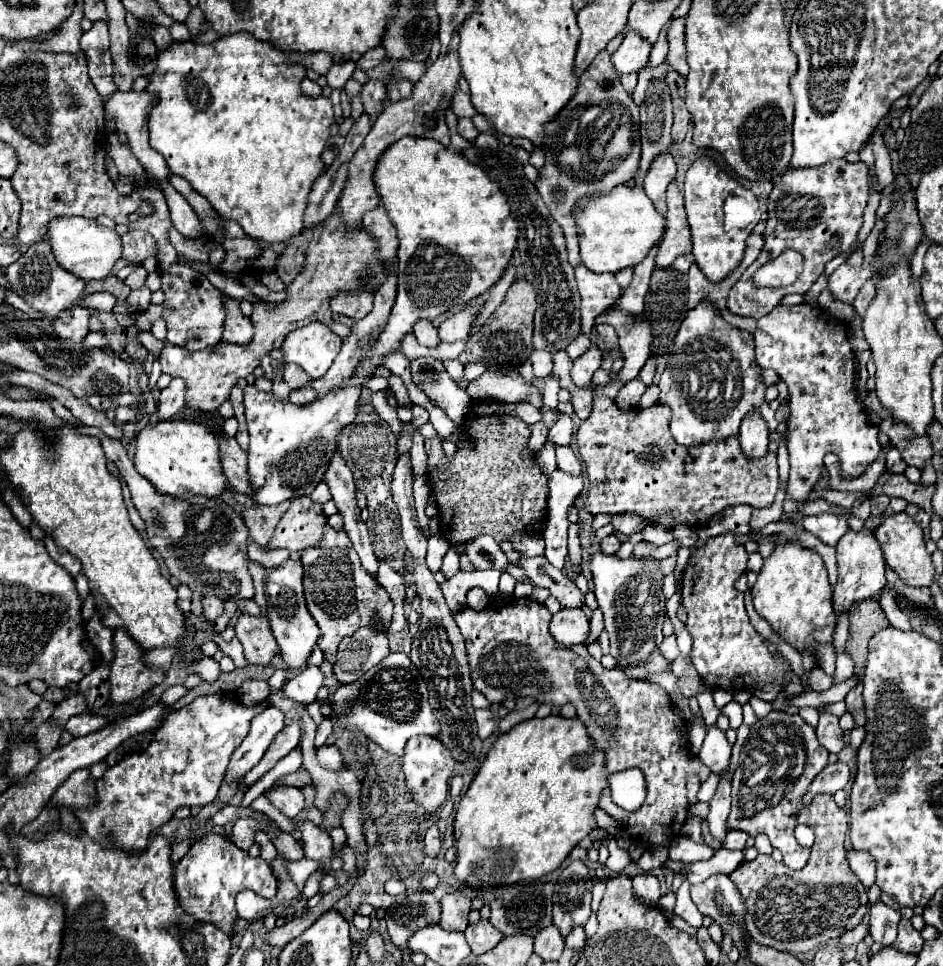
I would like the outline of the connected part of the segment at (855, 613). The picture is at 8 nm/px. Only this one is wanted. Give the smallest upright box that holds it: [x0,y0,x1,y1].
[846,600,890,674]

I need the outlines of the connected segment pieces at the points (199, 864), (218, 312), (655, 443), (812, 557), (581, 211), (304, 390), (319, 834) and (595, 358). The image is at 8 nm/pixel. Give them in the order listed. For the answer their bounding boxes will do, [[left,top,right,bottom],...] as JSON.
[[174,834,278,934],[162,266,224,352],[576,396,778,526],[752,544,836,656],[574,186,666,274],[290,384,318,404],[300,822,332,866],[572,346,602,390]]

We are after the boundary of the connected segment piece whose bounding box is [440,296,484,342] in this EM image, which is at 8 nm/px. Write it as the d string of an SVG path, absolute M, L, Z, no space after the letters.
M478 296L476 300L472 300L464 310L454 312L442 326L440 326L440 340L442 342L456 342L456 340L466 340L468 338L468 330L474 322L474 314L480 310L484 302L484 296Z

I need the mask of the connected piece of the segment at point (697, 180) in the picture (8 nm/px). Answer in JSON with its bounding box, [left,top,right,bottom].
[684,156,754,282]

